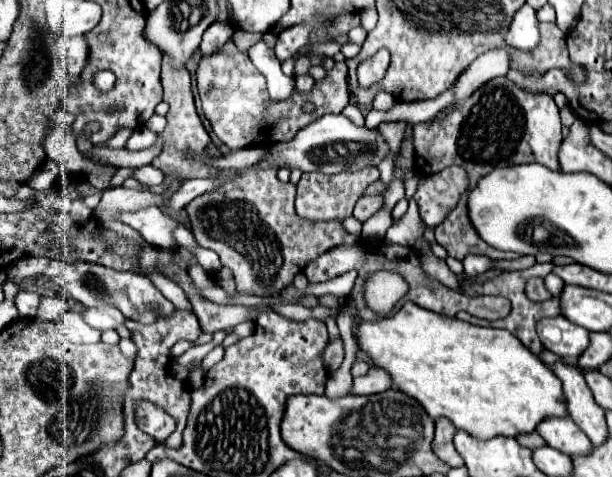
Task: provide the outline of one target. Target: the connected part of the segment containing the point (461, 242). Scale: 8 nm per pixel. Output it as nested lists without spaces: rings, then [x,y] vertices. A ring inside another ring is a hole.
[[[466,196],[460,198],[458,206],[444,218],[440,226],[436,226],[436,242],[448,250],[450,256],[462,260],[466,254],[484,254],[494,260],[512,260],[516,258],[514,252],[502,252],[496,250],[474,232],[470,220],[468,220],[468,208],[466,208]]]

